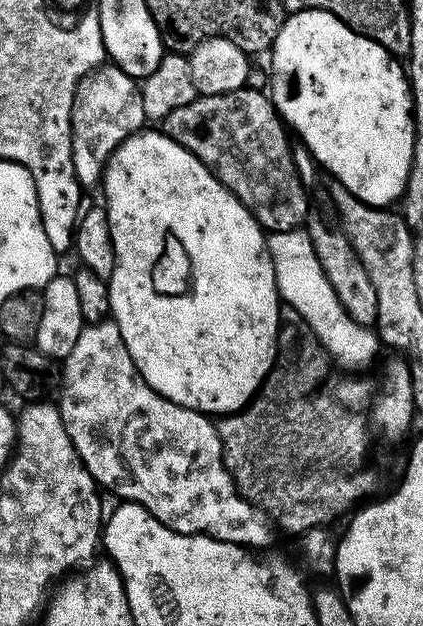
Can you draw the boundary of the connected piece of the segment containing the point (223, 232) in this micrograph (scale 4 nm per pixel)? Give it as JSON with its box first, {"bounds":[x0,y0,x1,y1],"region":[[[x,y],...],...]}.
{"bounds":[100,131,280,415],"region":[[[139,131],[124,139],[120,147],[108,159],[106,172],[102,175],[100,189],[106,192],[104,208],[110,224],[110,234],[114,244],[114,270],[108,278],[110,293],[109,316],[120,327],[124,347],[136,363],[138,373],[158,394],[207,415],[229,415],[246,408],[254,399],[254,394],[262,388],[262,382],[274,368],[280,348],[280,298],[274,263],[267,249],[267,234],[258,220],[250,214],[233,195],[180,143],[167,137],[161,131],[146,133]]]}

